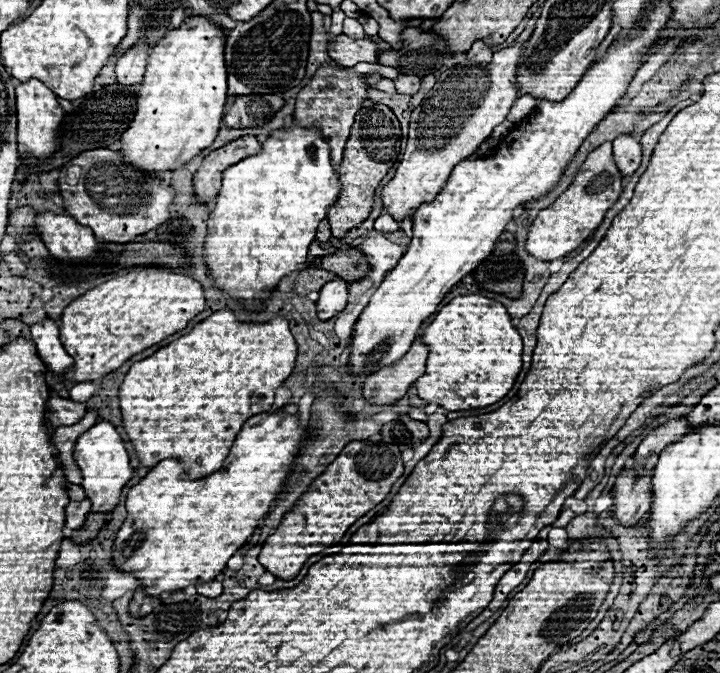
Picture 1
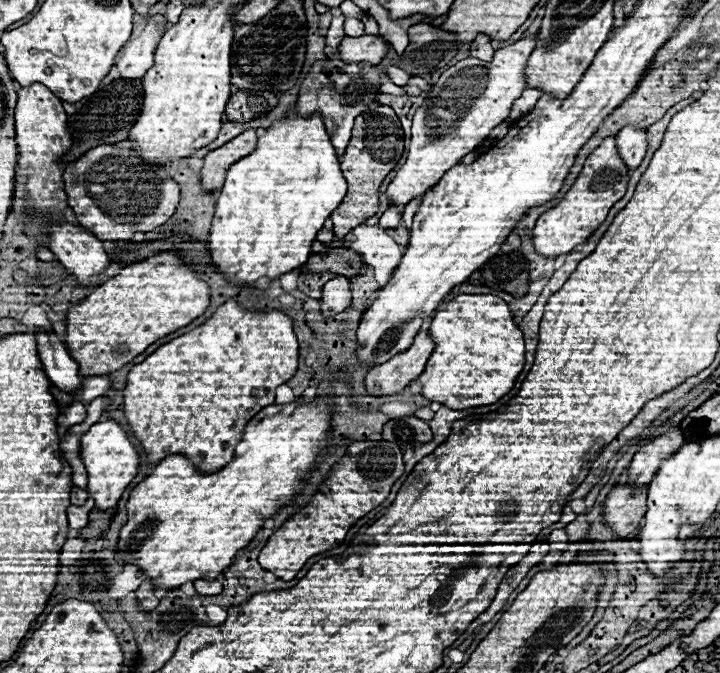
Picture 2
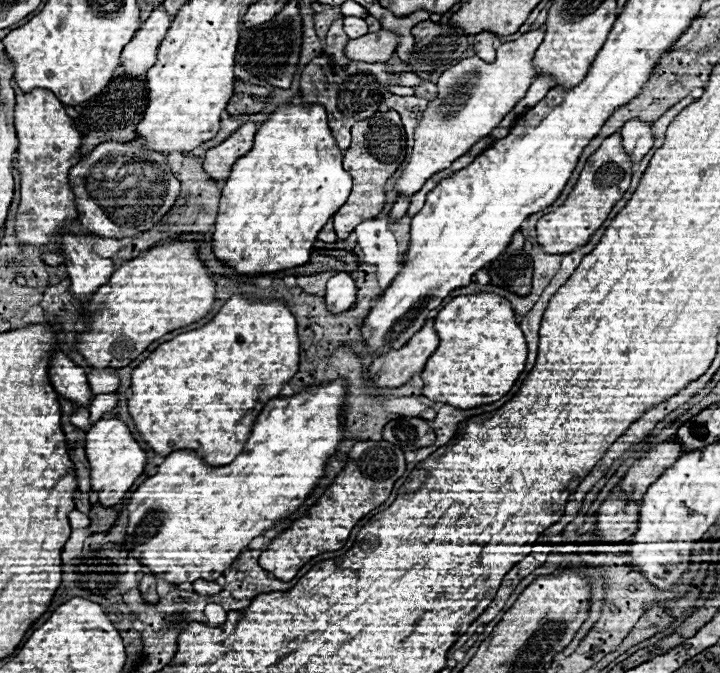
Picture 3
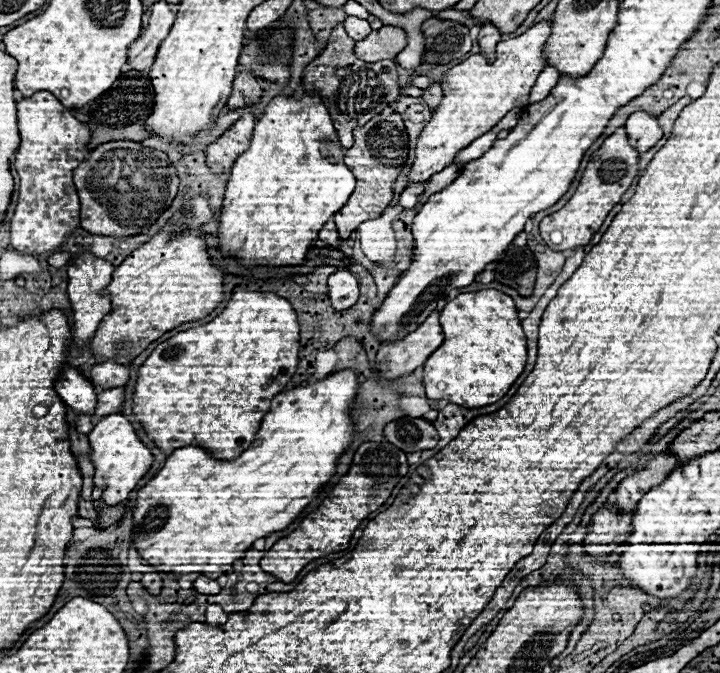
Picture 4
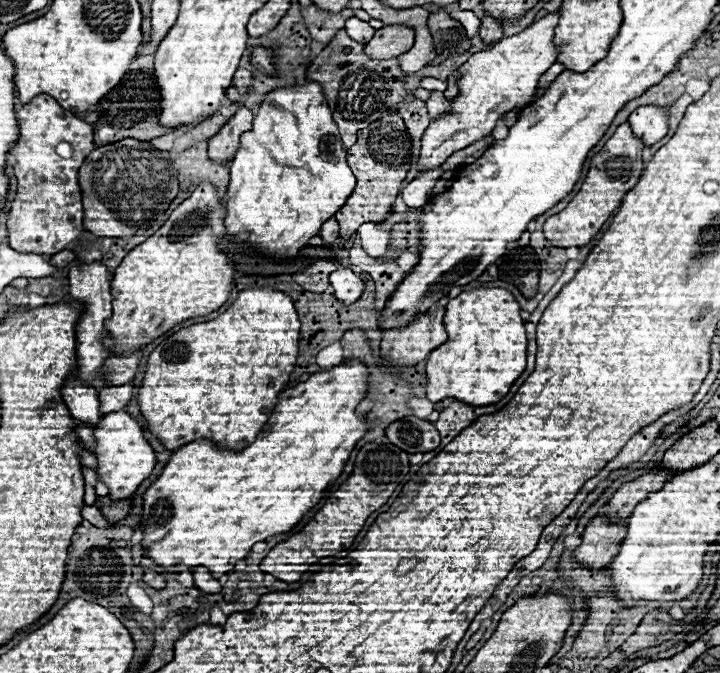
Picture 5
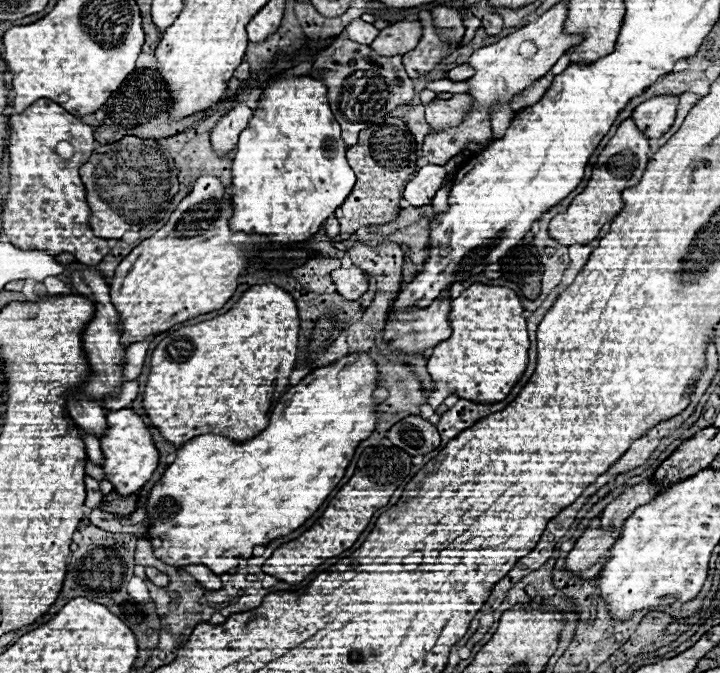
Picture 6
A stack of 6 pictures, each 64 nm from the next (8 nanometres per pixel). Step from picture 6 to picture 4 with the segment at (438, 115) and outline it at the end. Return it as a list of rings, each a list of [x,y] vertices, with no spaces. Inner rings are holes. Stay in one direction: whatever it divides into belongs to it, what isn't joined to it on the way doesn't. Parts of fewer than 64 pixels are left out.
[[[436,84],[436,86],[432,86],[432,88],[426,88],[422,98],[424,98],[426,104],[430,106],[430,110],[434,112],[434,110],[440,106],[440,100],[442,100],[442,88],[440,88],[440,84]]]

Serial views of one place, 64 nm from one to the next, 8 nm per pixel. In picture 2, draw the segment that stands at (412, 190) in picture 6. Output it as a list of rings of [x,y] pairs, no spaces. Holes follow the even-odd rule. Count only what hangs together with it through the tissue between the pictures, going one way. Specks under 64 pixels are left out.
[[[392,206],[392,208],[388,208],[384,214],[382,214],[382,218],[380,218],[380,226],[382,228],[394,228],[394,226],[398,226],[400,224],[400,220],[402,220],[402,212],[396,208],[396,206]]]

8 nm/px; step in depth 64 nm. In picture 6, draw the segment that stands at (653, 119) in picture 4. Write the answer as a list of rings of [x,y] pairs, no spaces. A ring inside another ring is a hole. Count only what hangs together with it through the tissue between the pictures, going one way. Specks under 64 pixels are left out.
[[[656,96],[646,102],[642,102],[632,118],[644,132],[648,132],[648,138],[660,138],[674,122],[676,108],[678,108],[680,96]]]

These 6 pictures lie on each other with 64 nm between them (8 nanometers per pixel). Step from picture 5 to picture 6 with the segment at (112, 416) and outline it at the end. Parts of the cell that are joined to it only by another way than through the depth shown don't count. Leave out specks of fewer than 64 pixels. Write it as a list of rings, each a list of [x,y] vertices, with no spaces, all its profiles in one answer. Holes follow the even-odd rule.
[[[122,408],[116,412],[108,412],[106,420],[108,420],[108,430],[100,440],[104,458],[106,458],[104,472],[108,480],[114,484],[114,490],[122,496],[128,496],[140,490],[150,480],[150,476],[158,466],[160,452],[152,440],[150,428],[144,424],[142,416],[138,416],[134,410]]]

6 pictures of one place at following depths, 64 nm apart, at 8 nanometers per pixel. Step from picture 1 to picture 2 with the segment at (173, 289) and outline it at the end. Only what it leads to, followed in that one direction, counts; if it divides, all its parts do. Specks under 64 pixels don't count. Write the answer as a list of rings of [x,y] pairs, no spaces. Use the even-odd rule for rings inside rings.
[[[158,252],[146,260],[132,262],[120,270],[120,274],[106,280],[102,286],[94,288],[80,304],[68,310],[68,328],[66,328],[66,344],[72,358],[80,366],[82,376],[102,376],[110,374],[132,358],[142,354],[156,340],[172,334],[178,328],[188,326],[192,320],[202,316],[210,306],[210,286],[198,278],[194,266],[186,264],[178,252]]]

